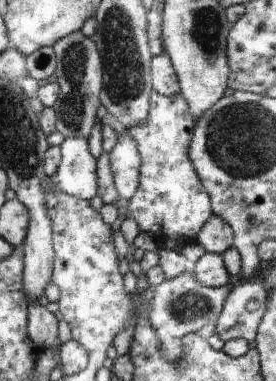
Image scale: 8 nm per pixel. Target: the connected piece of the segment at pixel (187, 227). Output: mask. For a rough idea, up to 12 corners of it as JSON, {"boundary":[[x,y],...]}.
{"boundary":[[153,91],[127,129],[141,153],[124,218],[159,247],[196,243],[213,216],[187,157],[196,119]]}

